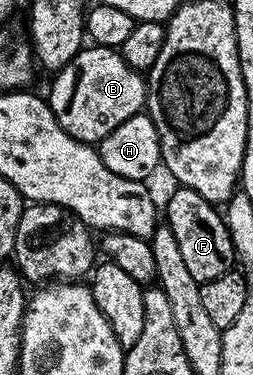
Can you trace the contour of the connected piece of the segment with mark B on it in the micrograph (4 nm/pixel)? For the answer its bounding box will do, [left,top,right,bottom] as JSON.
[49,46,147,145]

